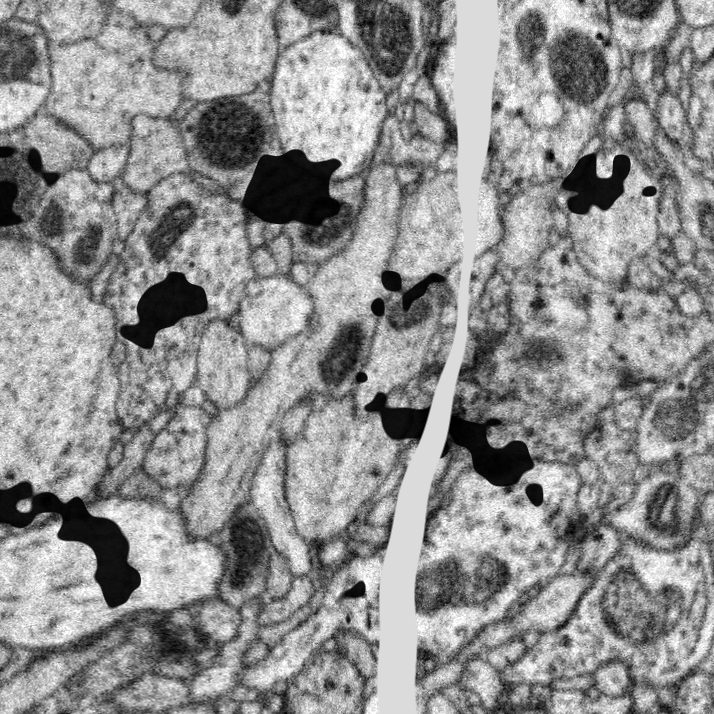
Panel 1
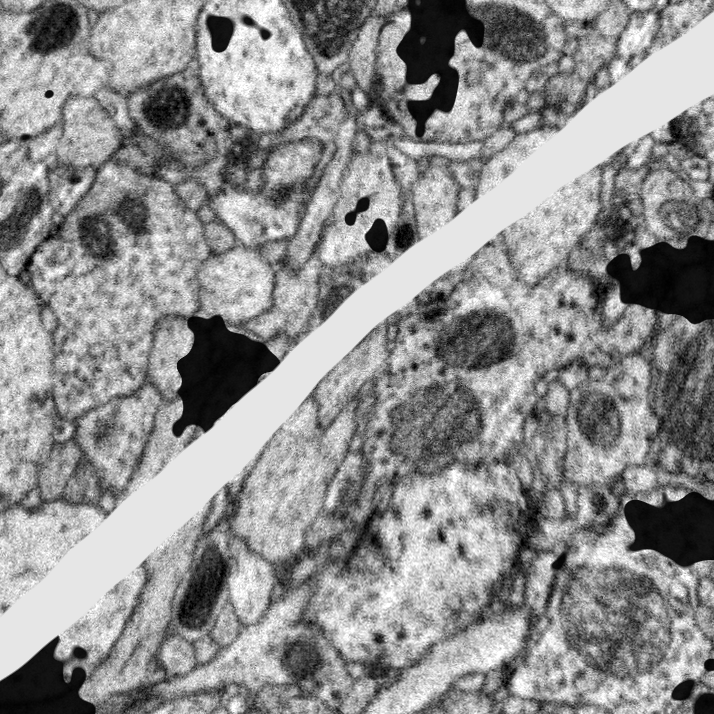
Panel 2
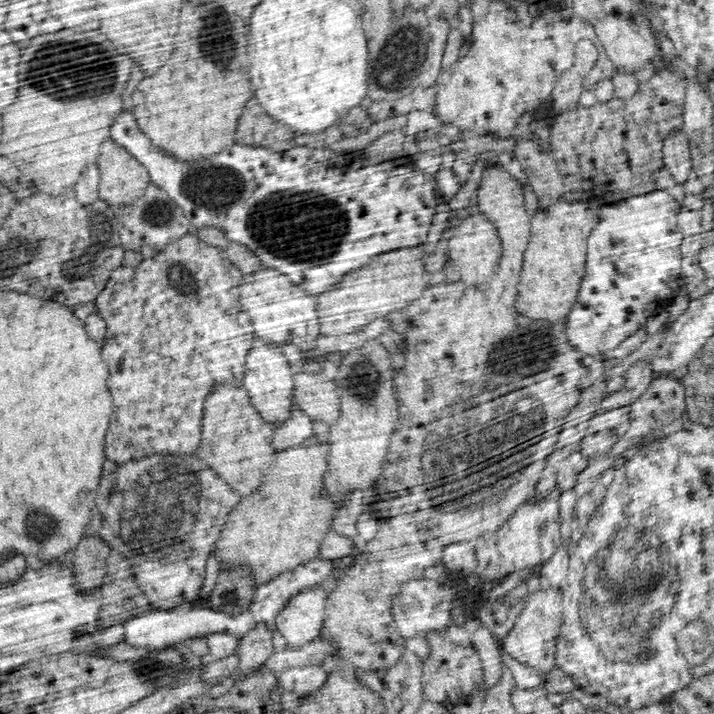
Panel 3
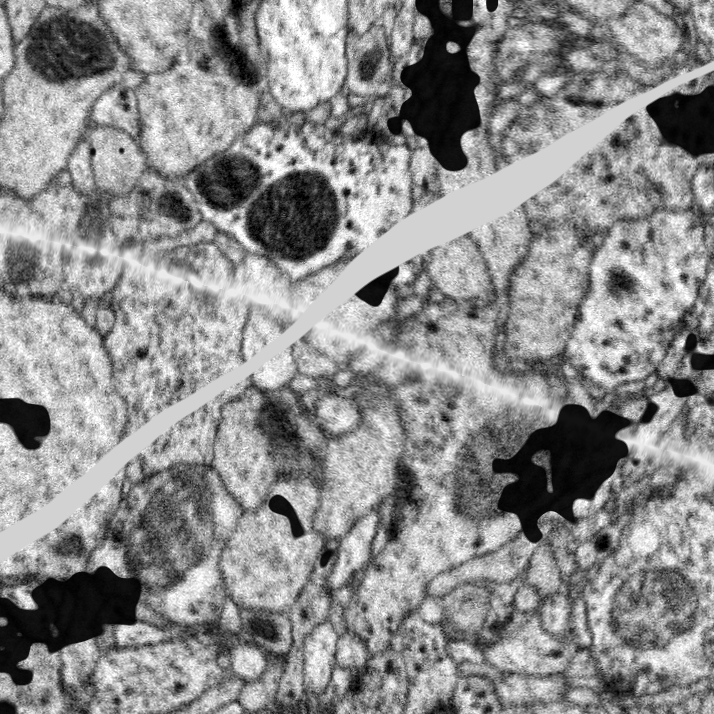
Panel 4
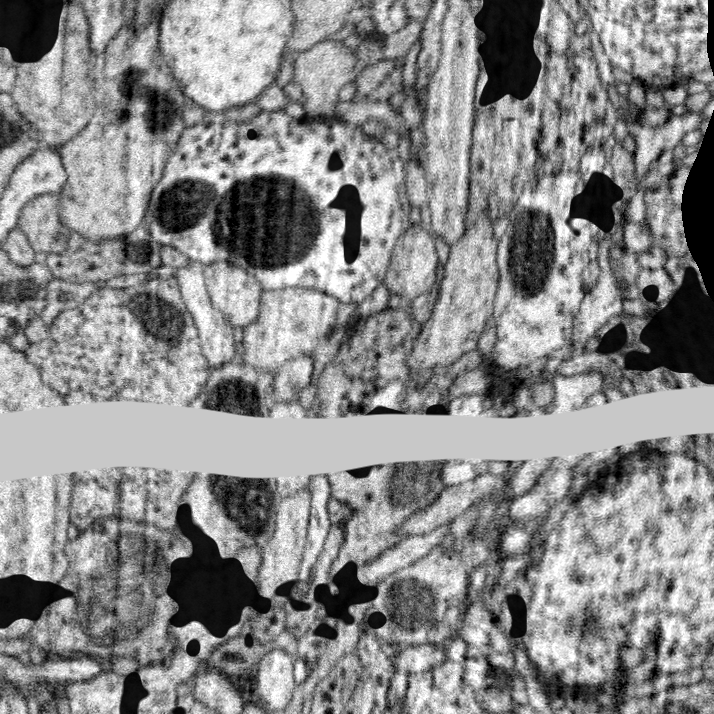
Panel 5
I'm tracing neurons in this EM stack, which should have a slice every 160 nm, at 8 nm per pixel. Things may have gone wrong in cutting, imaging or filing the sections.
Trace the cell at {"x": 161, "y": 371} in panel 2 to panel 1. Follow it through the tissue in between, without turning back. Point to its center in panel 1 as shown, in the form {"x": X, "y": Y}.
{"x": 222, "y": 358}

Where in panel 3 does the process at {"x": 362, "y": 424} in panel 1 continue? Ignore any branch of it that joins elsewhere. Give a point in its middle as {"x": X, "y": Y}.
{"x": 280, "y": 527}

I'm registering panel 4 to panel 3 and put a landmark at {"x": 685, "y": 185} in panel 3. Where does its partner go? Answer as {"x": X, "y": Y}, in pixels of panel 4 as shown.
{"x": 710, "y": 195}

